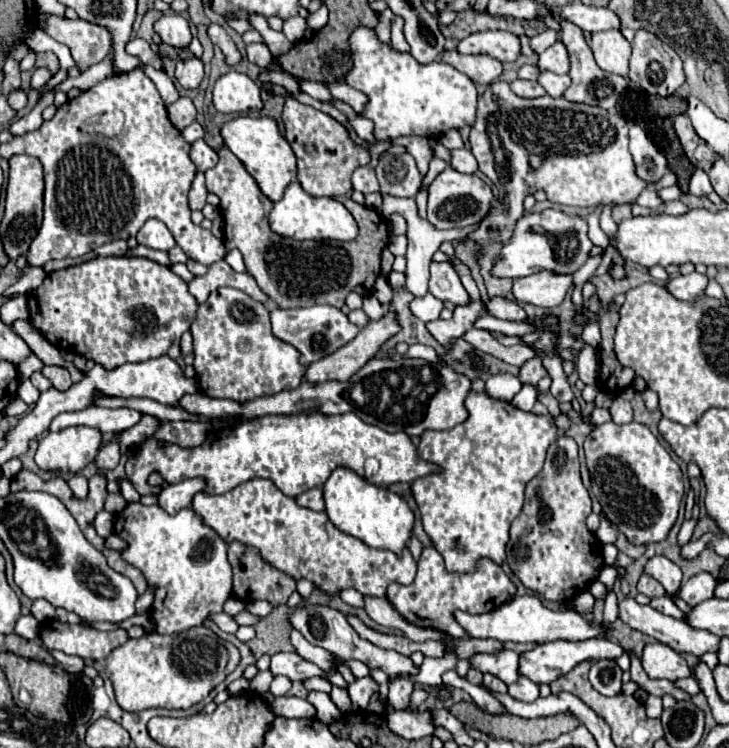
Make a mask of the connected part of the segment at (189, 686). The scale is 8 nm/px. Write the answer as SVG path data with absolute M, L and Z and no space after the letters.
M198 626L176 636L150 632L138 640L130 638L106 658L106 674L114 684L114 692L118 690L118 706L126 712L140 712L146 708L190 708L224 682L238 664L240 652L234 644L216 636L206 626Z

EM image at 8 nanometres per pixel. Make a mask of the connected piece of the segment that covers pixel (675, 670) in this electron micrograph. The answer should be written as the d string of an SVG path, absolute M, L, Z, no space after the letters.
M660 642L648 644L644 648L642 666L644 666L644 672L648 674L648 678L652 678L652 680L666 678L670 682L676 682L680 678L690 676L690 668L688 668L686 660L678 652L674 652L670 646L664 646Z

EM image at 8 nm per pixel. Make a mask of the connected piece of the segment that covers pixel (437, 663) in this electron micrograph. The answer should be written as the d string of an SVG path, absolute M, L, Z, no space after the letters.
M448 654L444 658L425 657L414 678L410 678L414 684L426 688L426 686L438 686L442 682L442 672L452 670L456 666L456 658L453 654Z

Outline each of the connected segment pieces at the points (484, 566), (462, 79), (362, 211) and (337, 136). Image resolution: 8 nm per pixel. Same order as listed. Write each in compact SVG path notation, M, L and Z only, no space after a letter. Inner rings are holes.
M430 546L424 548L420 560L418 560L418 574L410 586L392 584L388 588L388 600L392 606L412 624L436 628L446 632L452 638L466 638L464 630L460 630L458 622L452 618L454 610L464 612L488 612L496 606L512 600L516 596L516 586L510 582L510 578L504 574L504 570L494 564L492 560L480 560L476 572L472 574L448 574L444 570L444 560L440 554ZM496 600L496 604L494 604Z
M356 28L350 38L354 68L346 76L346 84L362 90L370 102L364 116L376 126L376 138L388 140L398 136L438 138L446 130L472 126L476 118L476 86L474 82L446 62L420 66L410 54L398 54L390 46L380 44L370 28Z
M222 146L222 150L218 152L218 158L220 158L218 164L212 170L206 172L206 188L208 188L208 192L212 192L220 198L218 208L220 208L222 220L226 220L224 246L226 248L238 248L242 252L246 272L250 276L254 276L260 290L272 302L276 302L278 308L288 310L288 308L306 308L306 306L314 306L314 304L330 304L330 306L342 308L344 300L350 292L358 292L362 296L372 292L372 282L376 282L376 278L380 276L382 250L388 244L388 224L386 224L386 218L380 212L370 210L362 204L356 204L350 198L342 198L342 204L348 208L348 212L354 216L354 220L360 228L360 232L354 240L350 240L350 242L338 242L338 240L332 240L332 242L330 240L324 240L324 242L314 242L314 240L296 242L296 240L290 240L290 238L280 238L268 226L268 214L272 210L272 202L268 198L264 198L264 194L260 194L260 188L256 186L254 178L244 170L240 160L226 146Z
M294 96L286 98L284 112L284 138L292 146L296 160L298 160L298 182L310 196L328 196L328 198L340 198L346 196L352 190L352 172L358 166L366 166L370 162L370 150L356 144L346 126L334 120L332 116L324 114L322 110L316 110L312 106L306 106L298 102Z

